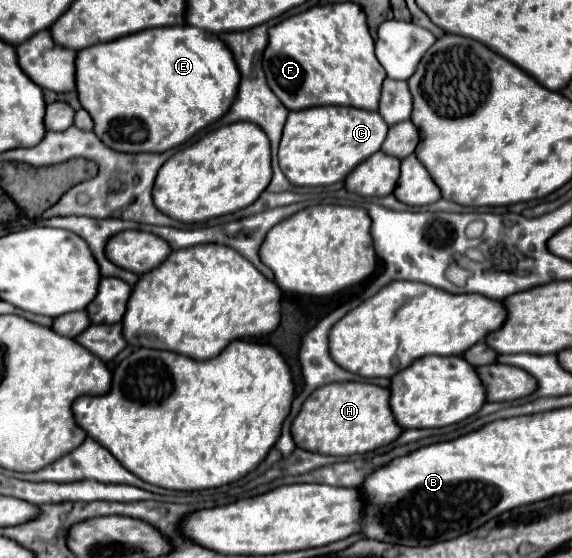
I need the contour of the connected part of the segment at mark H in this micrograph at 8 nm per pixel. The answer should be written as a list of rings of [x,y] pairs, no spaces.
[[[338,382],[318,388],[318,392],[310,394],[292,424],[292,436],[298,448],[330,456],[372,452],[394,442],[402,432],[404,428],[398,426],[390,408],[390,390],[368,382]]]

